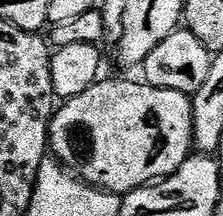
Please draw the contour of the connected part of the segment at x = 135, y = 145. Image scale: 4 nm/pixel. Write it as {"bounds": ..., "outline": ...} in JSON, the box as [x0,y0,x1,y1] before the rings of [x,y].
{"bounds":[49,79,194,194],"outline":[[[99,79],[97,84],[88,86],[84,94],[76,94],[71,100],[62,100],[57,105],[54,117],[50,120],[50,142],[49,151],[53,159],[57,160],[67,172],[75,175],[84,183],[90,184],[94,188],[101,188],[104,192],[113,192],[115,194],[125,194],[134,192],[138,188],[144,188],[147,184],[157,184],[159,180],[164,180],[172,175],[186,160],[189,160],[194,148],[194,106],[191,97],[176,90],[160,90],[156,86],[134,80],[106,80]]]}

